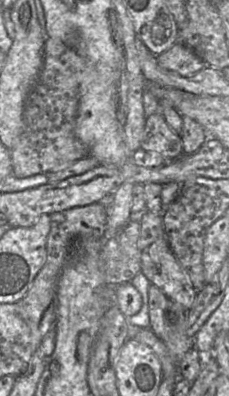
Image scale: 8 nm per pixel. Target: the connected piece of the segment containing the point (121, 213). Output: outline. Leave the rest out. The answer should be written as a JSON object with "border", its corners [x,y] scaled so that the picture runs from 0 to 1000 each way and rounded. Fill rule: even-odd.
{"border":[[[541,460],[489,490],[489,513],[472,528],[472,558],[454,609],[489,601],[576,548],[581,477],[594,465]]]}

